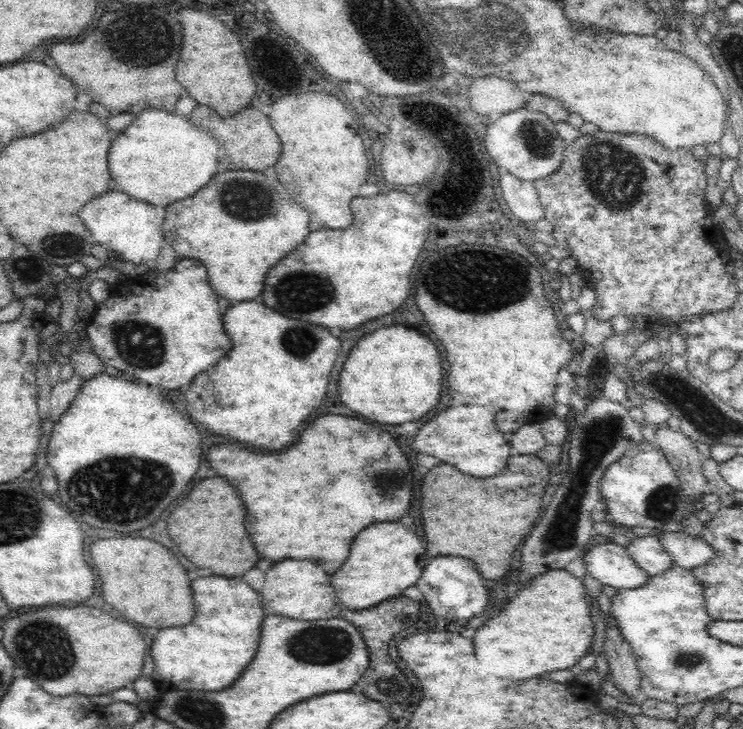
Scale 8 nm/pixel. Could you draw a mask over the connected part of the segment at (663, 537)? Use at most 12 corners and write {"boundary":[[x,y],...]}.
{"boundary":[[661,532],[673,565],[692,571],[717,556],[708,541]]}

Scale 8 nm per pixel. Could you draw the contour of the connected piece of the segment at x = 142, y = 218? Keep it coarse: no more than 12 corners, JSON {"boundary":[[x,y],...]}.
{"boundary":[[118,190],[80,212],[94,240],[134,264],[165,244],[165,207]]}

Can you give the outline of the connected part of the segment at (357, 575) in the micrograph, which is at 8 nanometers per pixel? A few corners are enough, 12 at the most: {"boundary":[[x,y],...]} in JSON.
{"boundary":[[400,522],[364,528],[332,576],[360,612],[402,596],[426,566]]}

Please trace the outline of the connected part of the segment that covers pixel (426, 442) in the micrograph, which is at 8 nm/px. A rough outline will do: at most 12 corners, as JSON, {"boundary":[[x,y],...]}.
{"boundary":[[446,408],[412,448],[464,474],[500,474],[511,456],[496,417]]}

